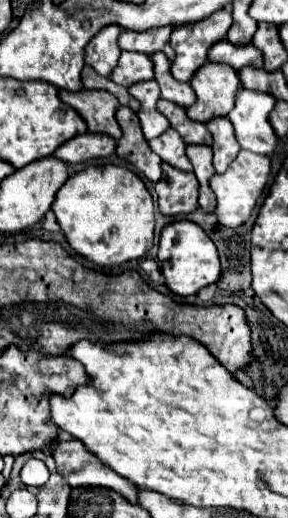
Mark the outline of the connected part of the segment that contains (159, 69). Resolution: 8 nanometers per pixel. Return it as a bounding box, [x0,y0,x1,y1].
[152,52,196,106]

